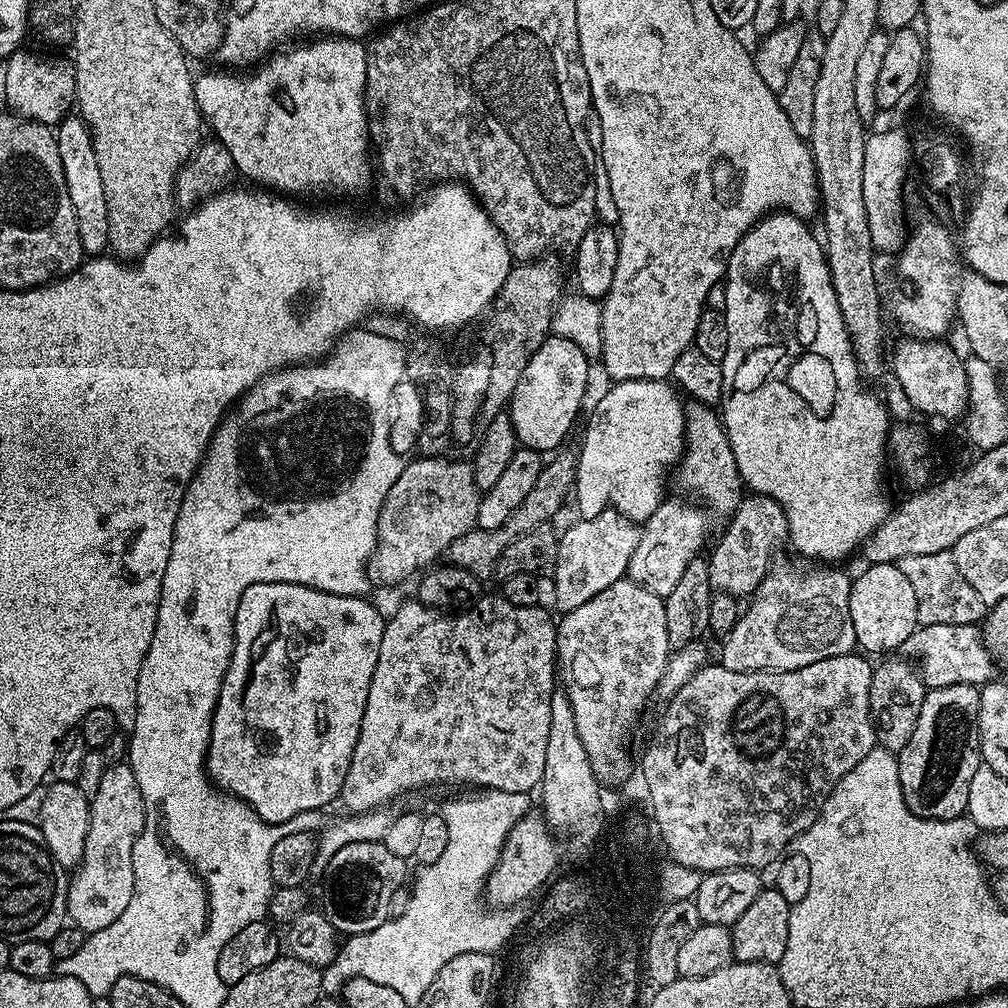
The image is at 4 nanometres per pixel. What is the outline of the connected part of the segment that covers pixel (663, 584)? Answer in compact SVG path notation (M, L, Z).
M666 498L658 506L658 510L654 510L654 514L643 521L638 546L634 546L634 554L630 554L627 579L638 582L638 586L646 586L646 590L662 598L668 596L670 590L674 590L674 585L682 579L686 566L690 566L690 562L701 555L700 547L708 536L709 517L705 509L680 500Z

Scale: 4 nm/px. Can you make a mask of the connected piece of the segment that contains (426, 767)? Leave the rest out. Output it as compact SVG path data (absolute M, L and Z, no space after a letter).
M481 595L480 599L472 605L471 608L459 614L441 614L434 608L428 608L425 604L420 603L415 598L409 598L393 616L387 617L384 633L382 634L382 646L378 650L377 665L374 666L374 678L370 682L370 694L366 698L366 710L362 714L362 730L358 730L358 742L354 746L354 754L350 758L350 770L346 770L346 782L342 786L338 800L344 803L349 813L357 814L371 812L372 809L379 809L387 805L395 796L400 796L403 792L412 792L415 788L424 788L427 784L477 784L477 789L494 791L512 791L531 793L539 785L540 780L544 777L546 770L546 742L550 742L550 698L552 693L558 688L558 665L556 663L556 625L553 613L547 612L544 606L531 608L530 606L514 606L514 602L505 600L503 595L488 596Z

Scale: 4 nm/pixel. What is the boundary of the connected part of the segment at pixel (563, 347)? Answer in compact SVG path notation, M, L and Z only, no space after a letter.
M549 335L541 348L533 354L528 365L520 372L516 387L510 392L512 425L517 441L523 447L548 454L563 445L560 443L567 438L568 431L584 404L584 391L588 388L588 367L590 361L582 354L582 350L561 336Z

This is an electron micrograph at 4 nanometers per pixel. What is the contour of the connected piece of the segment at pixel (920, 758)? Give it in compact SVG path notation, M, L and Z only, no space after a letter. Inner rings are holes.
M955 684L925 691L922 711L918 714L918 726L914 726L910 742L906 742L906 746L898 753L898 778L902 782L902 794L906 798L906 806L914 814L927 820L954 820L967 813L970 782L982 767L978 738L979 705L980 688L975 684Z

